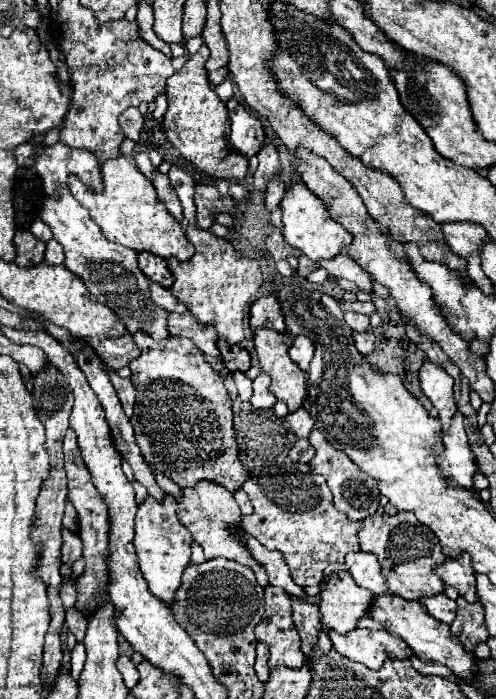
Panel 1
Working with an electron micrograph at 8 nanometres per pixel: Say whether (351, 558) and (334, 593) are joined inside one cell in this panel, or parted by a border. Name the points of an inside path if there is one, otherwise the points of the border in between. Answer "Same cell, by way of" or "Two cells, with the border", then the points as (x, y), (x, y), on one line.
Two cells, with the border (348, 571), (360, 587), (373, 591), (373, 594), (377, 596)

